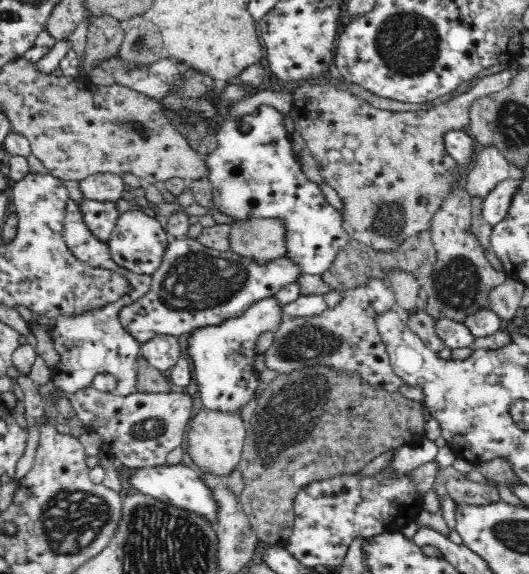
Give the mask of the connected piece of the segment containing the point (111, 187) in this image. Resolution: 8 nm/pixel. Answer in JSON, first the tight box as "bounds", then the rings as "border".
{"bounds":[79,172,124,202],"border":[[[106,172],[90,174],[88,178],[79,182],[83,196],[88,200],[97,200],[98,202],[120,200],[122,192],[124,192],[124,184],[121,176]]]}

